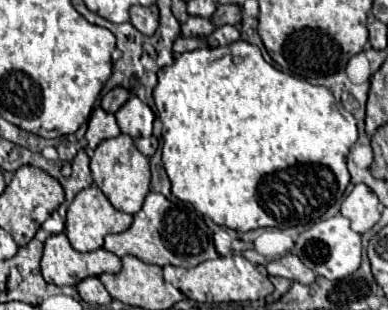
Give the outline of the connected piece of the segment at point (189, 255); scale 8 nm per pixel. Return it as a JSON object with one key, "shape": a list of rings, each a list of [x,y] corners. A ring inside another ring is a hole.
{"shape":[[[149,193],[139,213],[135,213],[133,225],[117,235],[107,235],[105,245],[107,251],[117,257],[133,255],[145,263],[153,265],[179,265],[179,267],[195,267],[207,259],[217,259],[217,251],[213,245],[213,233],[205,225],[203,217],[191,207],[183,203],[171,203],[161,193]]]}

